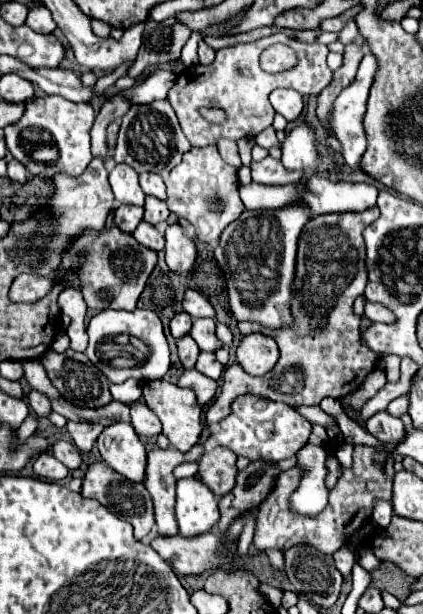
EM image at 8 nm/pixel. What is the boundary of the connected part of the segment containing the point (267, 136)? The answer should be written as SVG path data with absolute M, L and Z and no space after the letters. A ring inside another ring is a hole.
M272 126L266 128L262 133L259 133L255 137L255 142L260 145L260 147L264 147L264 149L270 149L270 147L280 145L276 136L276 130Z

